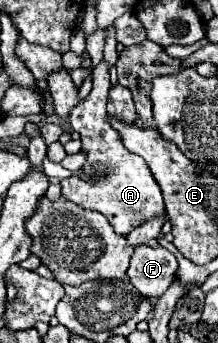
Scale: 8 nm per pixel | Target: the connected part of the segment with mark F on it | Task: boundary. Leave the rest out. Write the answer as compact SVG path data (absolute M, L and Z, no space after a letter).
M139 245L135 247L135 253L131 257L129 265L129 279L141 295L147 299L157 299L161 291L167 291L169 283L173 283L177 273L177 259L173 253L169 253L163 247L147 247Z

